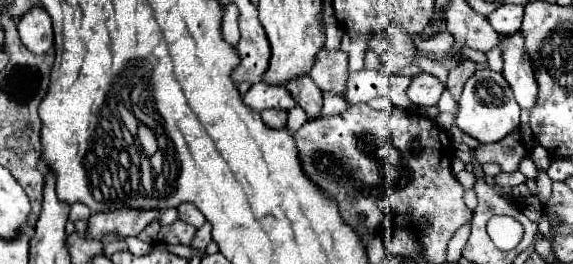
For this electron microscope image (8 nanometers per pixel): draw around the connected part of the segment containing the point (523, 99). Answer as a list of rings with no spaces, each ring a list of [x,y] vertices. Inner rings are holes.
[[[510,34],[502,46],[502,58],[504,58],[504,68],[502,76],[510,84],[516,102],[520,104],[522,110],[532,110],[534,102],[538,100],[538,86],[534,80],[532,64],[528,54],[524,52],[524,40],[522,34]]]

